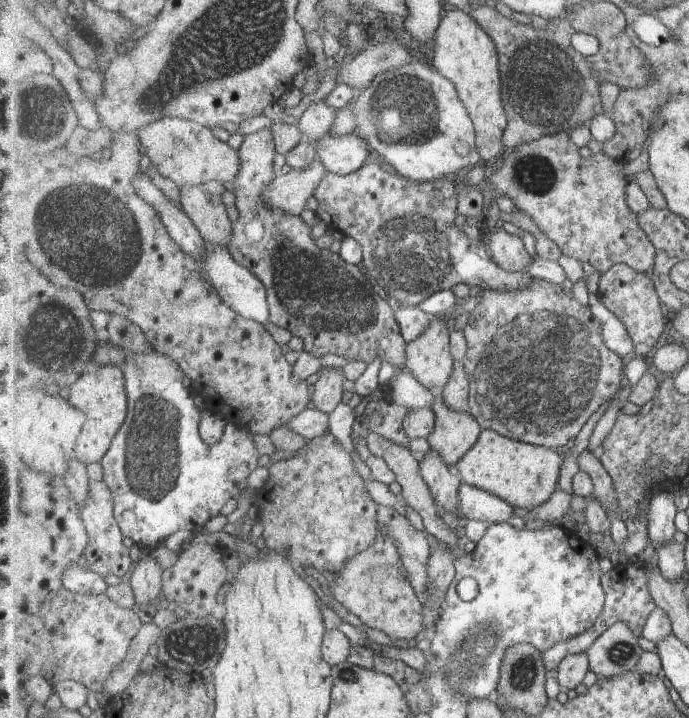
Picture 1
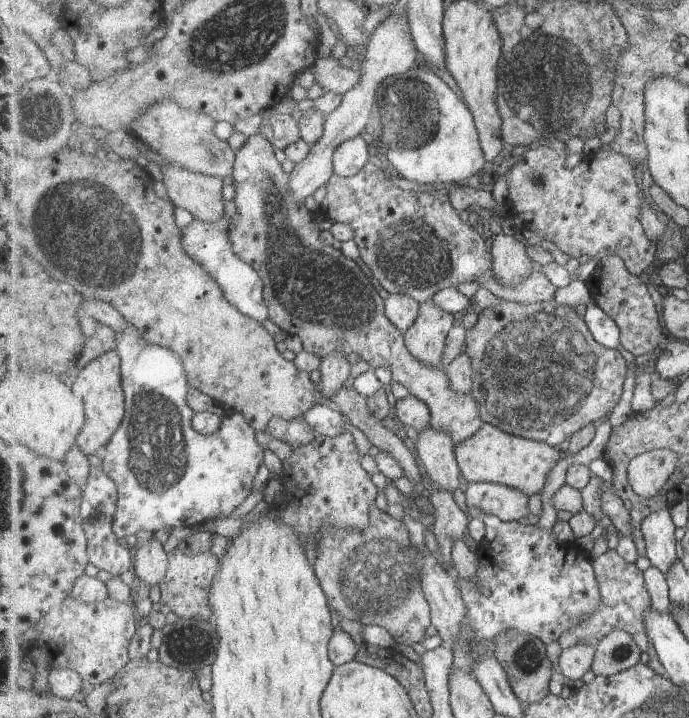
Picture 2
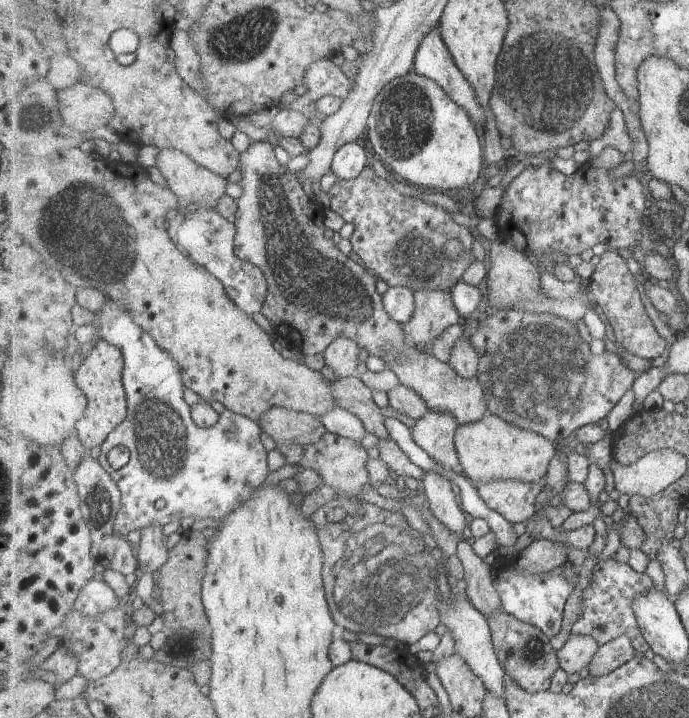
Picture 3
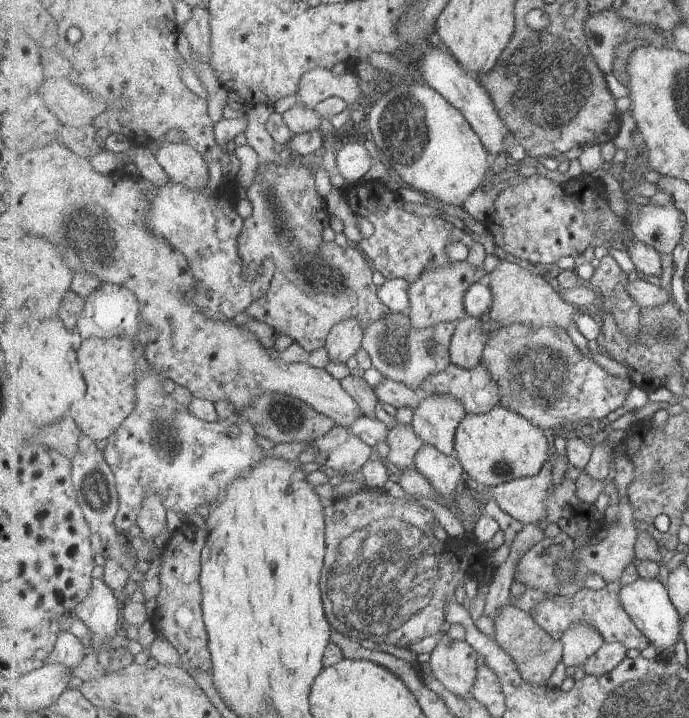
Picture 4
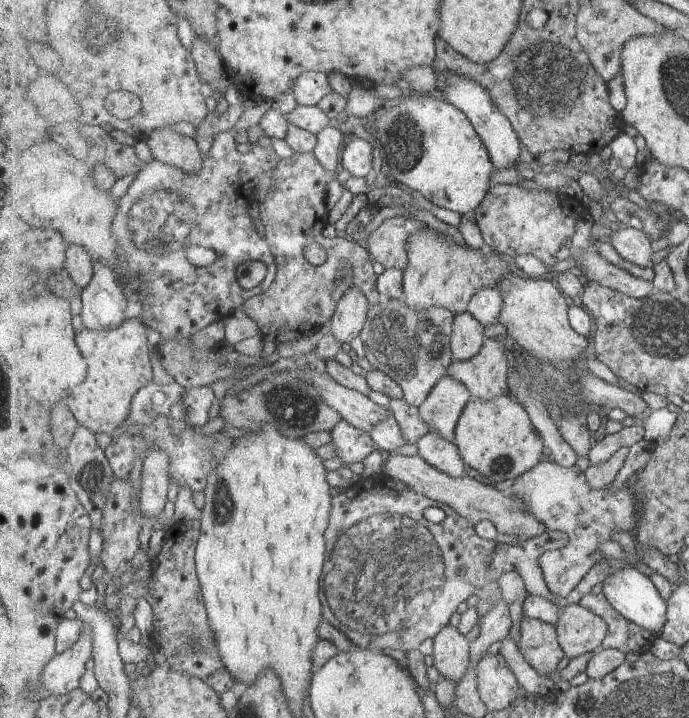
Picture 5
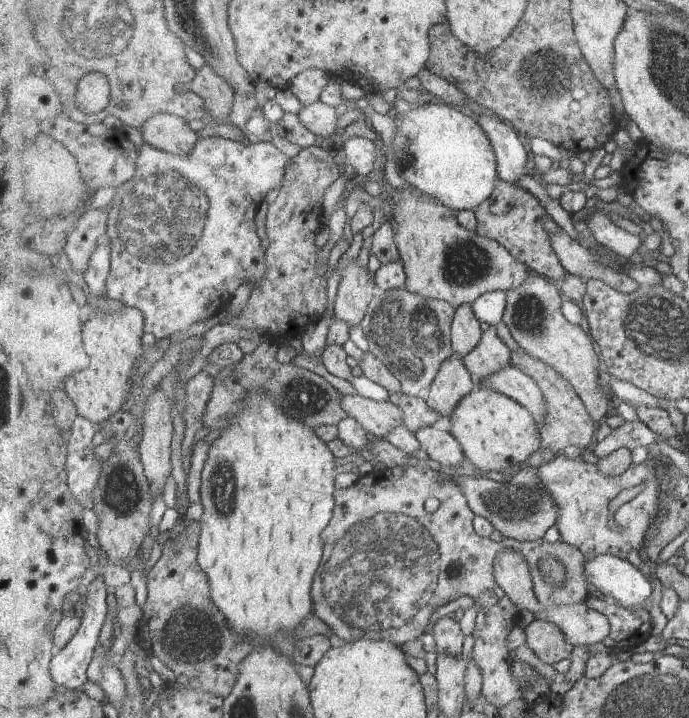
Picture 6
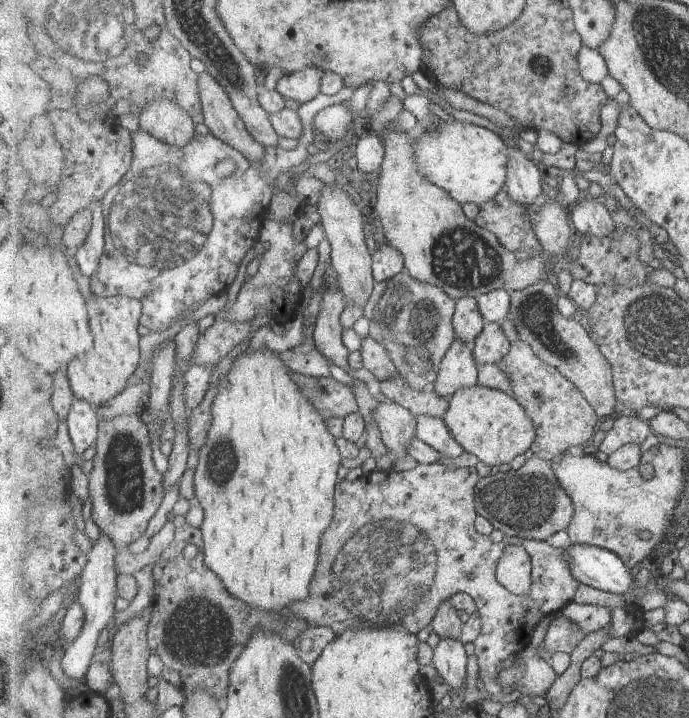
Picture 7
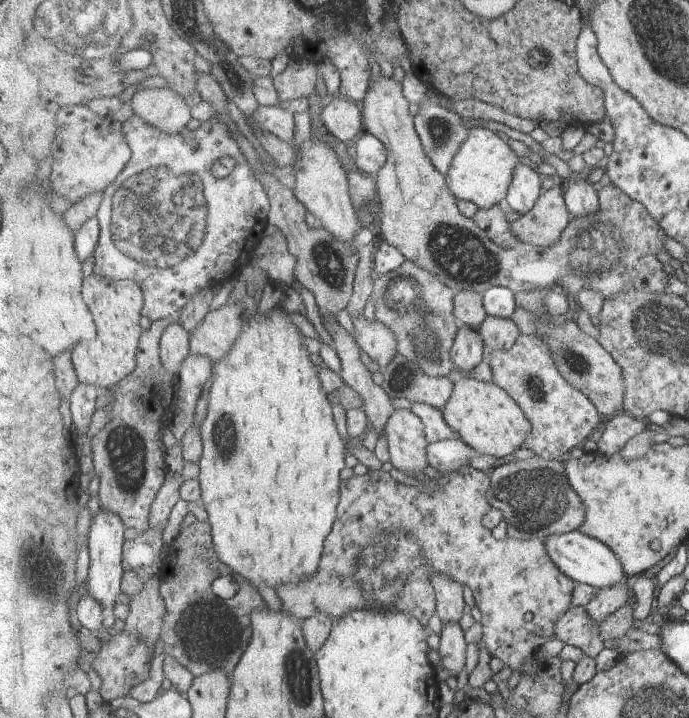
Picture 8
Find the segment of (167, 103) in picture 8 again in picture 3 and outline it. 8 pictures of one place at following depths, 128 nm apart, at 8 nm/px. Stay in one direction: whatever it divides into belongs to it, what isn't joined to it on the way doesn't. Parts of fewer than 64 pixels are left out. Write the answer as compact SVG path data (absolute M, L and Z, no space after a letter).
M161 149L156 166L162 171L179 202L213 209L227 188L227 180L197 165L187 154L176 149Z

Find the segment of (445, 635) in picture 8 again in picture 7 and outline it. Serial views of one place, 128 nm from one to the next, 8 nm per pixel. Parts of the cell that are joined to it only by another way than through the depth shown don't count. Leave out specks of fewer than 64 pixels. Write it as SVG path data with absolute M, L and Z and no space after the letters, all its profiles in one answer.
M440 639L434 649L431 666L436 669L443 682L455 690L452 696L456 696L467 678L465 646L459 640Z

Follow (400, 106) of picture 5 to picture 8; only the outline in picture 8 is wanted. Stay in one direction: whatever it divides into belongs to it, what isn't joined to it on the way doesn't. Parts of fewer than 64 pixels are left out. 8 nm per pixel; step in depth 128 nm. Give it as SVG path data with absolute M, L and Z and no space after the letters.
M484 127L471 129L463 146L458 147L447 174L450 189L458 200L469 200L485 210L506 200L517 166L522 161L505 141L499 132Z

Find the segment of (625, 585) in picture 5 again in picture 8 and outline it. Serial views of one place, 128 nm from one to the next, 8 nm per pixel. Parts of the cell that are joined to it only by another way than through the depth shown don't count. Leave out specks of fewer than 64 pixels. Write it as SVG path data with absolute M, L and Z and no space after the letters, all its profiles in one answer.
M580 529L565 534L543 535L543 538L544 543L547 545L549 556L576 583L589 584L589 586L597 588L607 588L607 586L617 586L617 584L623 584L623 582L630 582L630 578L625 574L617 554L605 542L585 534Z

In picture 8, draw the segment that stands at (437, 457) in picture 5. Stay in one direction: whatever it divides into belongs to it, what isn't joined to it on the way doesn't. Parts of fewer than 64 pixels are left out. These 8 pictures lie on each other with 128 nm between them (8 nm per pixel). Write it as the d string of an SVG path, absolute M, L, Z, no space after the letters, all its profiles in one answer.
M425 402L411 403L412 411L423 421L426 438L429 443L459 437L457 432L447 424L444 418L444 411L431 406L431 404L425 404Z

